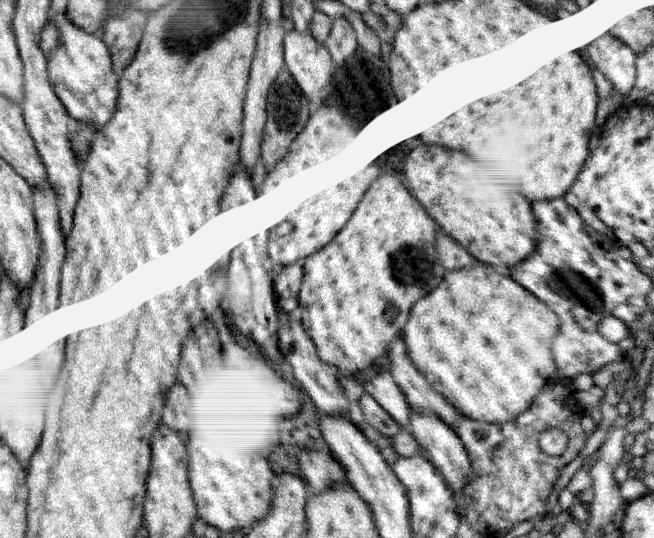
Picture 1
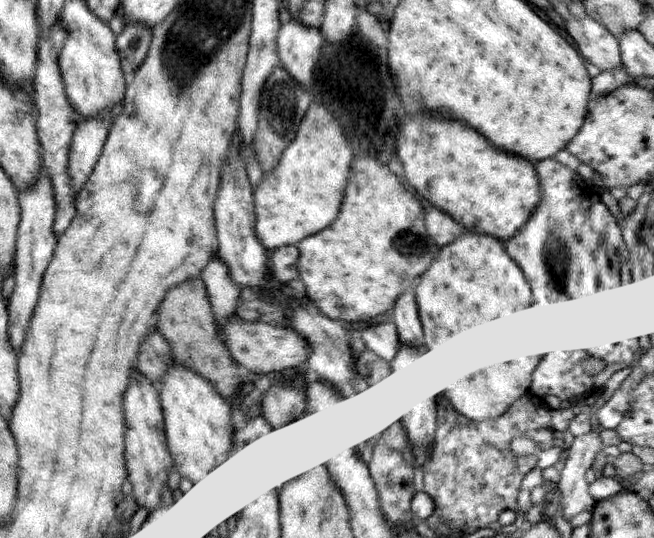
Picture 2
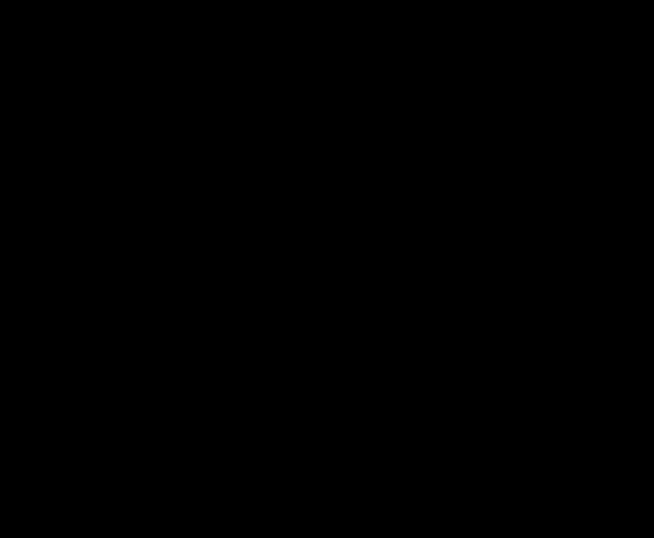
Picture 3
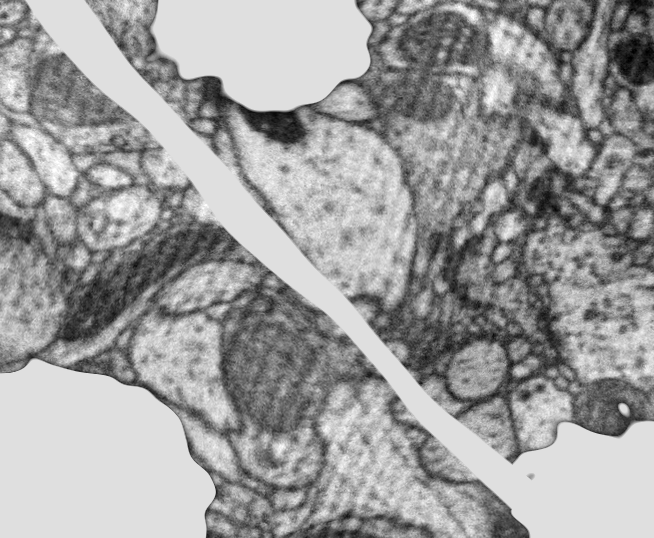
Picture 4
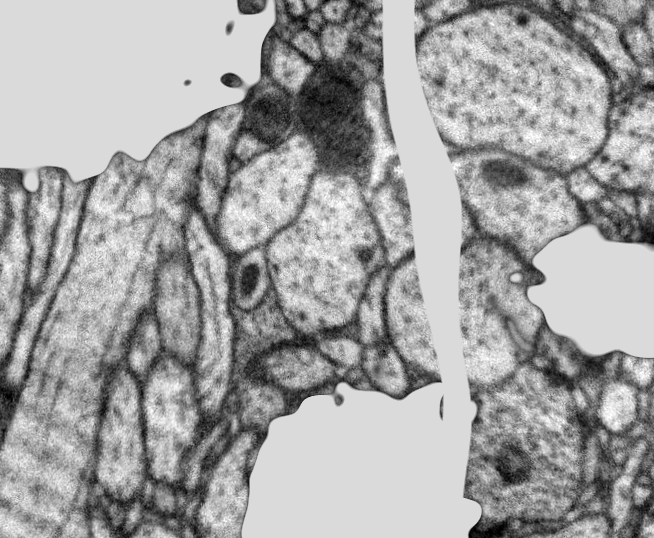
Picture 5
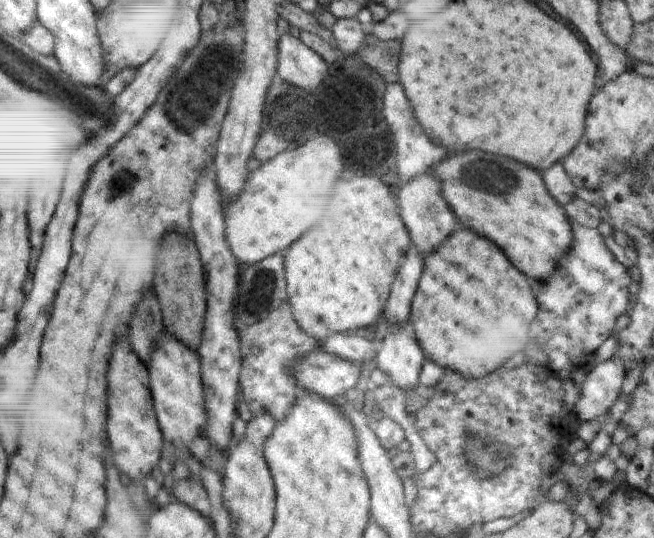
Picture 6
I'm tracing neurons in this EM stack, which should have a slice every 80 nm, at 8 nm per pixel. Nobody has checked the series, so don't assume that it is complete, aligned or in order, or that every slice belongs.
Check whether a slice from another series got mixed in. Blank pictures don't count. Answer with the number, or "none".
4

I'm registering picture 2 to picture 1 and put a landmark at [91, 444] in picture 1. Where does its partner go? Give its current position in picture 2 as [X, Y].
[73, 408]

